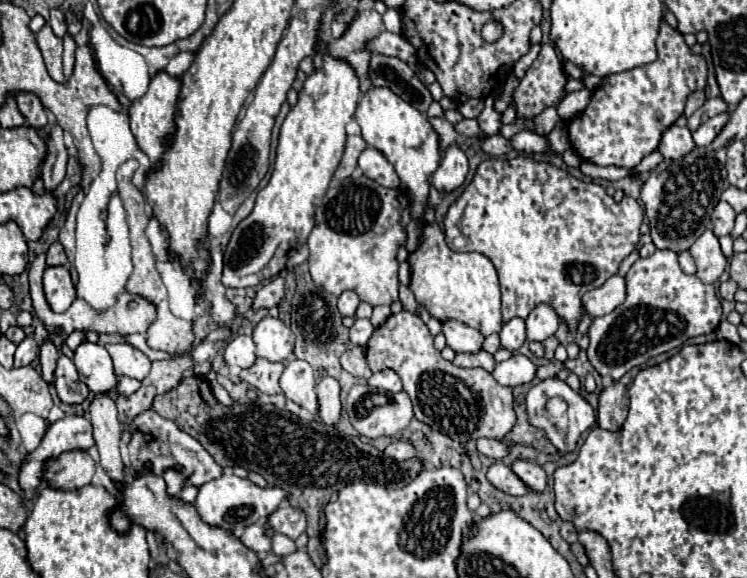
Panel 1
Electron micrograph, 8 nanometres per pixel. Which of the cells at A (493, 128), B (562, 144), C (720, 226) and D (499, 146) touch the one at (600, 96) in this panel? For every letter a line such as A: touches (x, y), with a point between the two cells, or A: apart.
A: apart
B: touches (566, 134)
C: apart
D: apart

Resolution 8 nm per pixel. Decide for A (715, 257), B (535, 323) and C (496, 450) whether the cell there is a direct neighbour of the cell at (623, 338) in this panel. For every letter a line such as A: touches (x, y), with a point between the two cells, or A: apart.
A: touches (704, 282)
B: apart
C: apart

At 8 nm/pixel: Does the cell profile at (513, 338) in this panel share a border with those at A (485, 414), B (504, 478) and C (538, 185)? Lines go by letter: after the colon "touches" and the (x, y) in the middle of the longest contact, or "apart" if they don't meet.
A: apart
B: apart
C: touches (514, 316)

